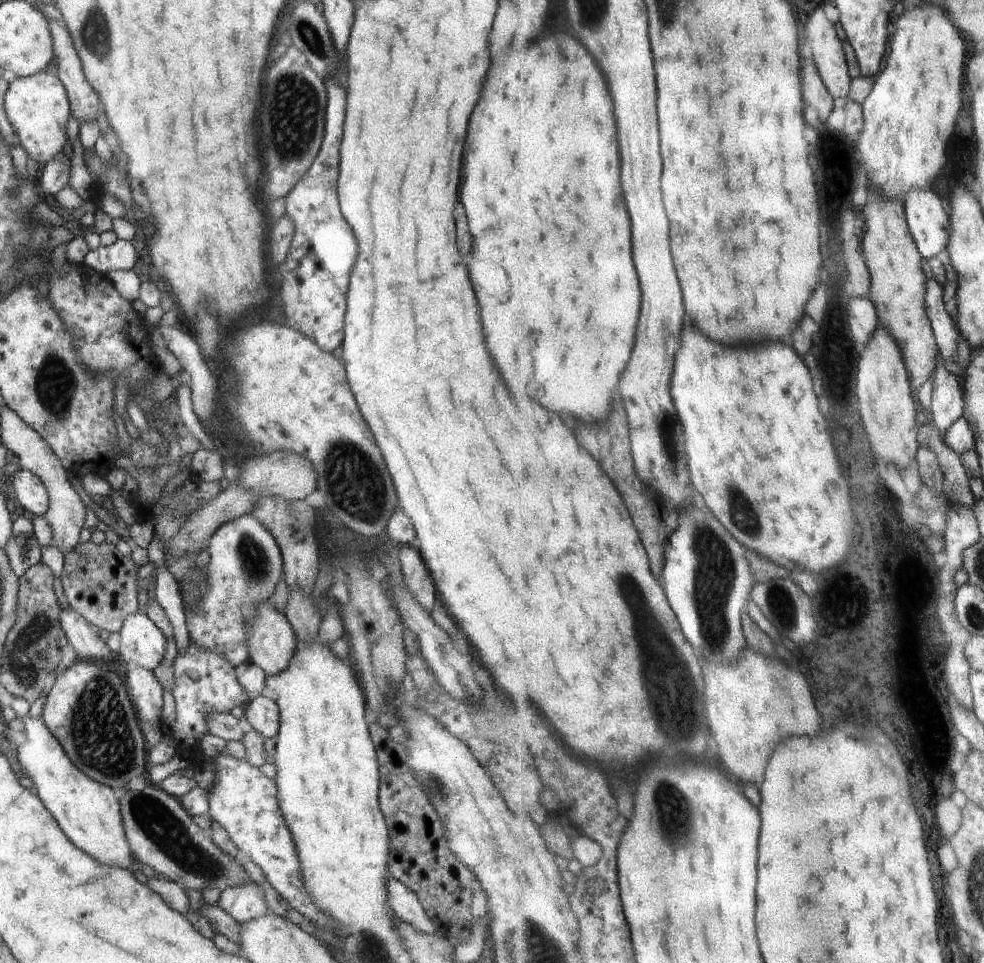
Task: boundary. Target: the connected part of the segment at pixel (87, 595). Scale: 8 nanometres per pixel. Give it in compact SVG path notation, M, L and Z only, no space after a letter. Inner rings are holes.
M92 541L77 544L74 550L63 554L63 571L60 576L64 594L72 610L84 620L108 632L120 632L124 620L138 613L136 578L138 569L129 556L125 556L114 544L104 541L100 545Z

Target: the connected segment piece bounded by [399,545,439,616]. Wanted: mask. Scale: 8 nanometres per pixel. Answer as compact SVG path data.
M399 545L399 548L404 584L418 600L418 604L432 616L434 606L439 604L439 597L430 571L418 550L402 545Z

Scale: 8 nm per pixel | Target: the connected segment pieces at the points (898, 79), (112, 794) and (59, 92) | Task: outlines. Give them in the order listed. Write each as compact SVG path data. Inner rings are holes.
M924 4L902 18L898 20L890 64L863 103L866 130L860 144L874 182L890 196L930 190L946 168L948 142L964 106L962 92L968 68L966 40L948 10Z
M24 716L24 718L20 718L20 722L24 726L23 732L17 736L19 741L17 754L20 766L22 766L24 774L30 777L33 785L36 786L36 794L39 801L52 814L54 820L66 835L66 838L76 848L80 848L82 852L86 852L92 860L100 862L102 866L108 866L108 868L114 866L114 868L123 868L126 870L134 869L137 866L137 861L128 846L128 840L126 840L124 822L122 822L122 814L119 806L120 798L117 795L118 792L115 792L113 788L108 788L108 786L90 780L86 774L82 774L70 762L70 758L66 756L66 752L64 752L58 740L52 736L52 732L44 726L44 721L41 717L32 718L31 716Z
M44 71L29 77L16 77L9 83L8 90L4 95L4 110L8 122L18 134L20 144L29 155L29 158L36 160L38 164L43 166L52 161L56 154L63 150L67 141L66 122L68 122L71 114L66 89L57 76Z

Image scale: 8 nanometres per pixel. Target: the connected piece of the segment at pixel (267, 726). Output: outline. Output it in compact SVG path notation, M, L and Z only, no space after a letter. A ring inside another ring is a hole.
M266 693L249 701L244 712L248 722L260 736L267 739L278 734L279 708L272 695Z

